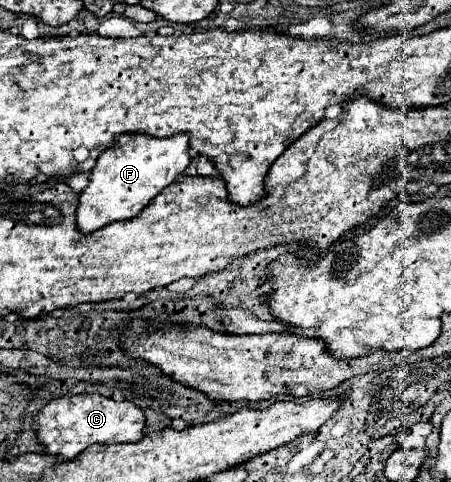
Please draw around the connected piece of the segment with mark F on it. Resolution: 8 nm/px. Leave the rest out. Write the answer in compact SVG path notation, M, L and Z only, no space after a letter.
M137 133L121 135L117 143L109 147L91 169L89 185L79 195L77 229L89 235L113 221L137 217L153 197L177 181L177 177L187 169L189 161L191 157L187 135L175 135L167 139Z

